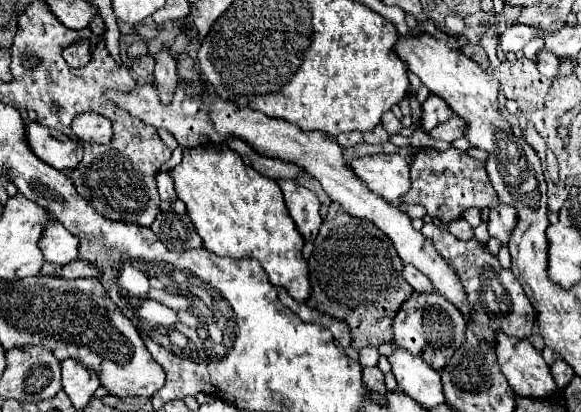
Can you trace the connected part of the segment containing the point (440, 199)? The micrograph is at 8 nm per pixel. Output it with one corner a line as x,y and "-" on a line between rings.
432,148
420,150
410,164
410,180
412,180
412,186
408,194
400,198
400,202
420,204
426,208
430,218
440,218
444,222
460,220
468,208
482,210
482,208
492,208
500,204
488,180
488,174
484,170
484,162
470,158
462,150
454,150
454,148
448,152
438,152

